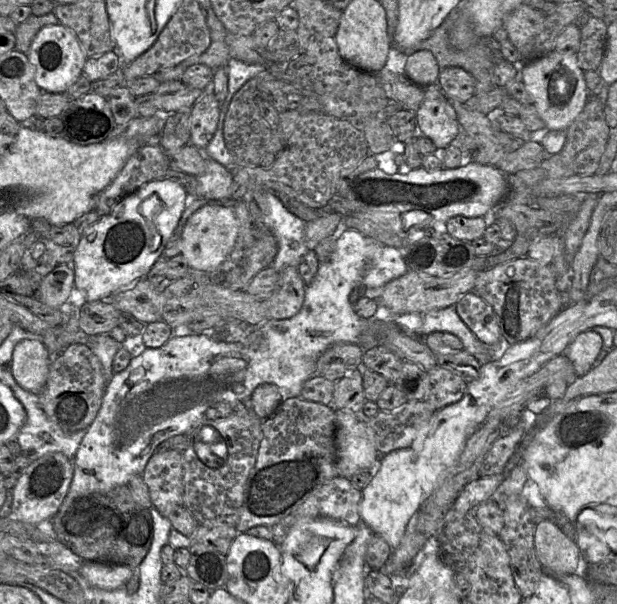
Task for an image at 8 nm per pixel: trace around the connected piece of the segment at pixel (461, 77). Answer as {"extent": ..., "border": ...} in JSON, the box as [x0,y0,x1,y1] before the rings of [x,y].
{"extent":[437,67,476,103],"border":[[[460,67],[443,68],[439,74],[437,85],[450,101],[465,103],[475,95],[476,81],[474,77]]]}

